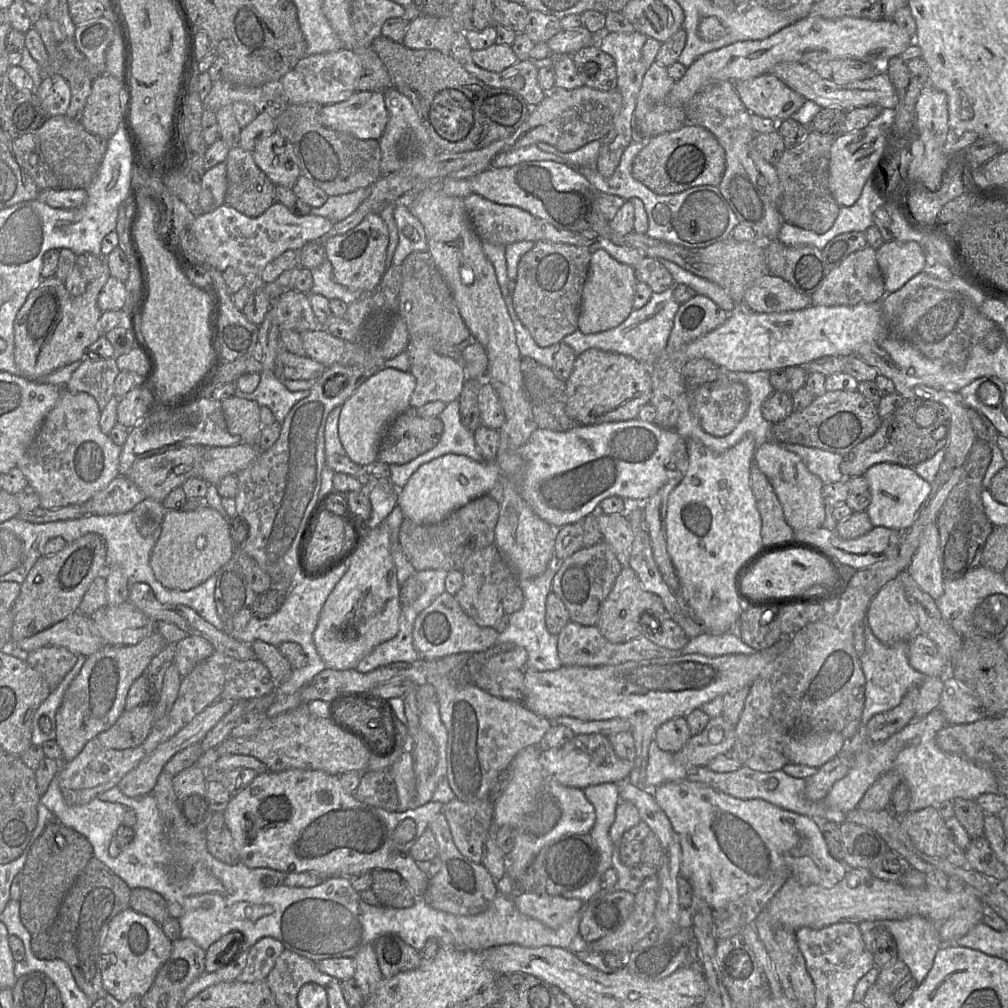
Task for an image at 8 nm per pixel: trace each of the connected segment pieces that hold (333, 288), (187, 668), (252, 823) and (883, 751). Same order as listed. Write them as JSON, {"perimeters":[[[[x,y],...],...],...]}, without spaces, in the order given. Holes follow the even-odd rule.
{"perimeters":[[[[327,257],[324,258],[324,261],[318,268],[312,269],[311,272],[313,277],[313,287],[311,289],[311,293],[322,295],[328,300],[339,299],[343,301],[345,304],[349,305],[358,297],[360,297],[362,293],[371,293],[371,292],[351,291],[348,288],[336,283],[333,278],[332,265],[330,261],[327,259]]],[[[189,636],[176,644],[174,663],[177,665],[180,675],[184,678],[214,652],[214,646],[205,638]]],[[[289,769],[258,774],[246,788],[232,796],[223,813],[240,859],[249,868],[270,868],[284,873],[318,872],[327,877],[350,877],[360,872],[392,870],[403,877],[416,897],[423,897],[430,877],[418,868],[410,849],[432,819],[441,813],[443,806],[431,800],[404,812],[387,811],[358,801],[354,794],[343,789],[339,776],[321,770]],[[405,819],[415,822],[416,834],[412,841],[398,844],[394,841],[394,831]]],[[[936,708],[922,718],[914,718],[908,725],[886,740],[868,747],[866,750],[861,750],[847,774],[834,784],[825,798],[826,808],[821,821],[831,821],[838,824],[845,821],[845,814],[856,809],[866,791],[880,776],[887,772],[896,772],[901,781],[908,785],[910,790],[910,811],[918,811],[930,806],[938,809],[939,804],[945,801],[952,802],[955,798],[976,800],[985,793],[1000,793],[995,774],[991,770],[961,756],[946,753],[938,747],[936,735],[947,725],[944,714],[939,708]]]]}

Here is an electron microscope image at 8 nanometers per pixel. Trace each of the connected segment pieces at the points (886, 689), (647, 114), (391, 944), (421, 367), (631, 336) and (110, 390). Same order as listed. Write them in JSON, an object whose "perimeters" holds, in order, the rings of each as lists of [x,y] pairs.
{"perimeters":[[[[866,623],[865,648],[860,654],[861,667],[865,675],[865,704],[860,723],[865,725],[874,715],[887,712],[897,707],[905,694],[913,687],[919,686],[925,675],[915,670],[909,663],[908,640],[893,644],[883,644]]],[[[655,61],[643,76],[632,118],[634,139],[676,131],[686,123],[683,108],[666,103],[666,96],[675,81],[669,77],[667,67]]],[[[395,934],[382,935],[373,945],[384,978],[416,969],[421,964],[420,951]]],[[[412,336],[407,344],[409,372],[416,380],[416,386],[410,398],[410,408],[413,410],[434,401],[441,401],[447,405],[457,400],[466,381],[463,364],[458,360],[436,353],[432,349],[434,340],[431,336]]],[[[674,286],[661,293],[653,292],[646,305],[637,310],[633,309],[618,326],[593,334],[584,334],[577,329],[564,337],[562,342],[570,346],[577,356],[588,349],[595,348],[630,356],[652,368],[667,346],[674,317],[680,305],[674,299]]],[[[115,357],[93,361],[80,359],[82,364],[73,372],[66,388],[77,393],[85,392],[95,398],[100,411],[105,408],[114,396],[114,382],[120,370]]]]}

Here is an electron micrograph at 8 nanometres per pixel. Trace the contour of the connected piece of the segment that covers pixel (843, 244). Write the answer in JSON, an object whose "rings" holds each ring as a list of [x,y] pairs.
{"rings":[[[864,232],[840,234],[830,240],[821,250],[828,271],[839,266],[851,253],[867,244]]]}

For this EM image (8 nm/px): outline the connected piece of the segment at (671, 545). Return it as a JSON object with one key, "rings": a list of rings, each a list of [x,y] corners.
{"rings":[[[745,436],[734,447],[716,453],[704,447],[698,440],[686,440],[688,454],[688,468],[682,481],[669,495],[667,514],[665,519],[667,549],[675,567],[679,582],[679,592],[674,592],[687,606],[698,622],[704,627],[705,632],[713,635],[721,635],[734,632],[738,626],[739,618],[745,607],[748,607],[739,591],[739,580],[748,566],[765,550],[768,544],[764,544],[761,536],[762,520],[757,508],[756,500],[751,488],[750,474],[755,453],[755,442],[751,436]]]}

